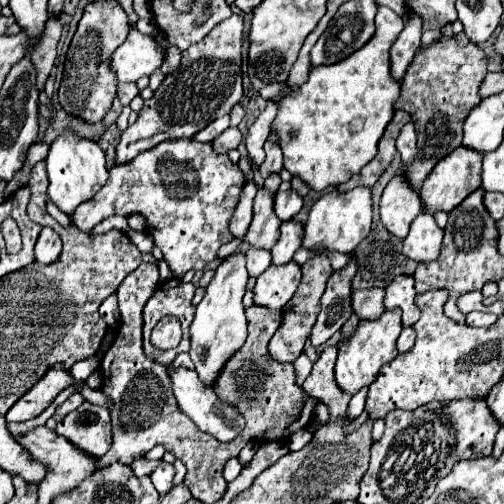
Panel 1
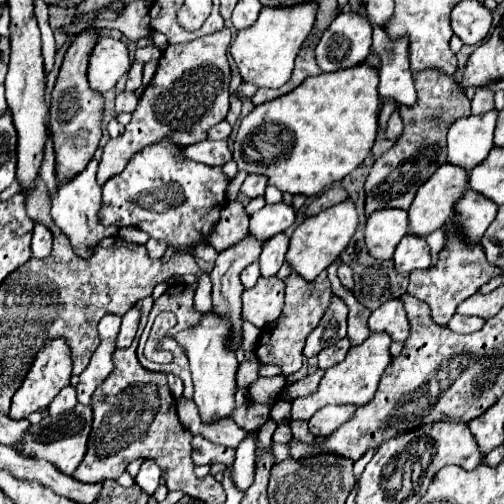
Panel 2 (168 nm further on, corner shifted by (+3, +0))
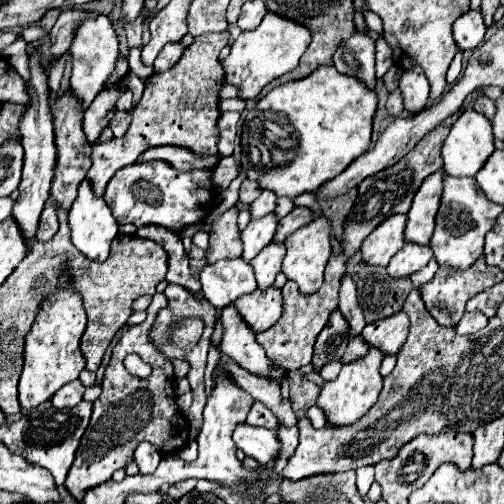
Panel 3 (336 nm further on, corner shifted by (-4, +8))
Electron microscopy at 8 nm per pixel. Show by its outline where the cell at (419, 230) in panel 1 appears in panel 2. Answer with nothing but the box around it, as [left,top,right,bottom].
[394,234,432,274]

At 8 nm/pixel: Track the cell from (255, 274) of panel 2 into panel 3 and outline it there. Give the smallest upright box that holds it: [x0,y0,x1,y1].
[201,258,255,310]

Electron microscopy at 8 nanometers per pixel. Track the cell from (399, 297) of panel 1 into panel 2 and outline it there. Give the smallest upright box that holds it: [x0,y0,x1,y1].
[370,298,410,342]

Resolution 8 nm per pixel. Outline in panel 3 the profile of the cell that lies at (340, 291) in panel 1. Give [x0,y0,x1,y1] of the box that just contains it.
[313,310,347,372]

